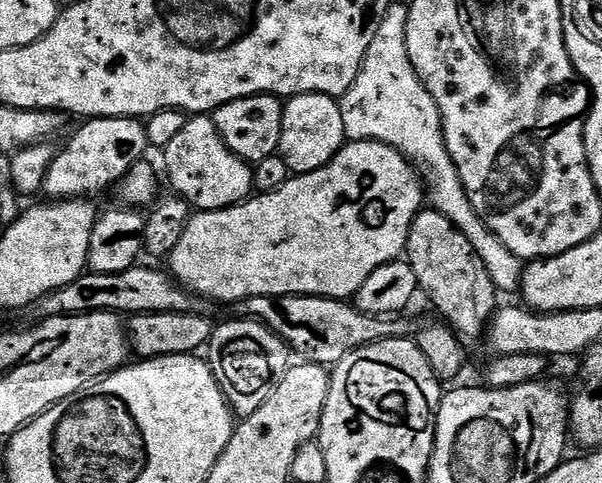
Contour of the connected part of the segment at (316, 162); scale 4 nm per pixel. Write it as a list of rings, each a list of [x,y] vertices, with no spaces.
[[[304,92],[301,96],[290,96],[284,101],[279,155],[283,158],[283,162],[287,162],[290,173],[314,172],[327,166],[327,162],[335,158],[335,154],[346,142],[341,106],[334,97],[325,96],[322,92]]]

